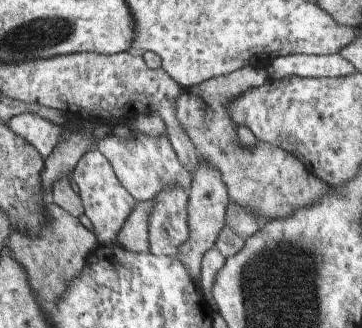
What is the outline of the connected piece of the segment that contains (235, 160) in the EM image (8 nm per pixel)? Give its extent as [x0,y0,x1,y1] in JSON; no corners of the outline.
[175,66,332,223]

